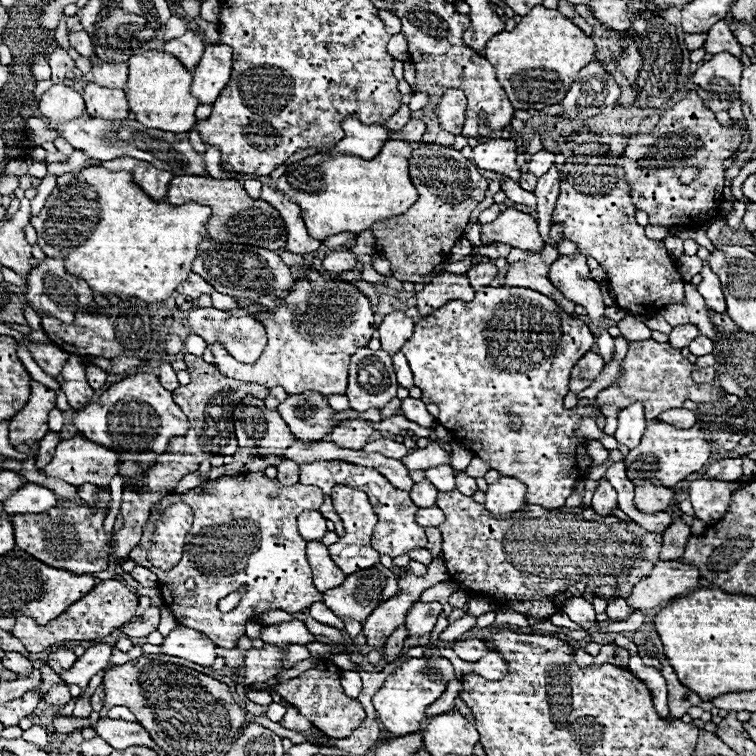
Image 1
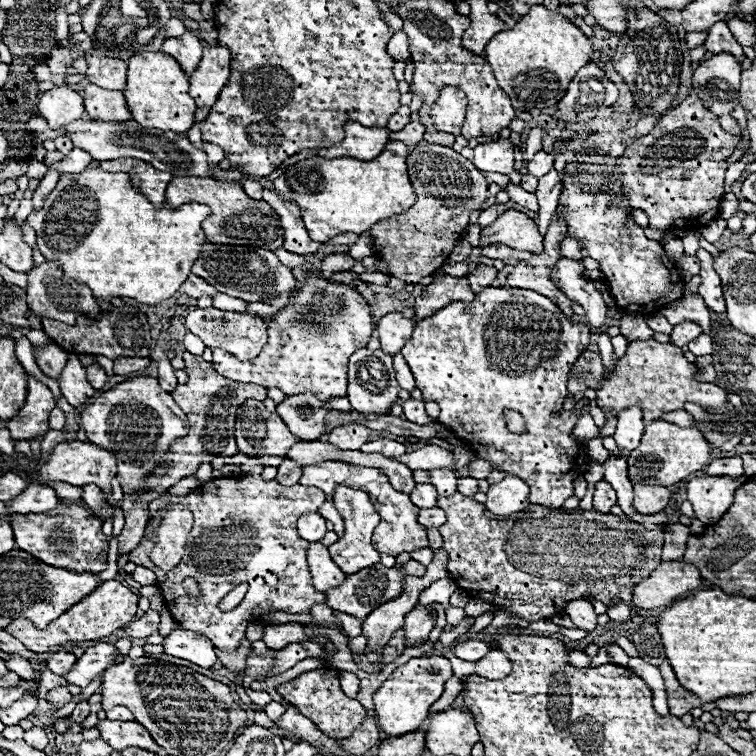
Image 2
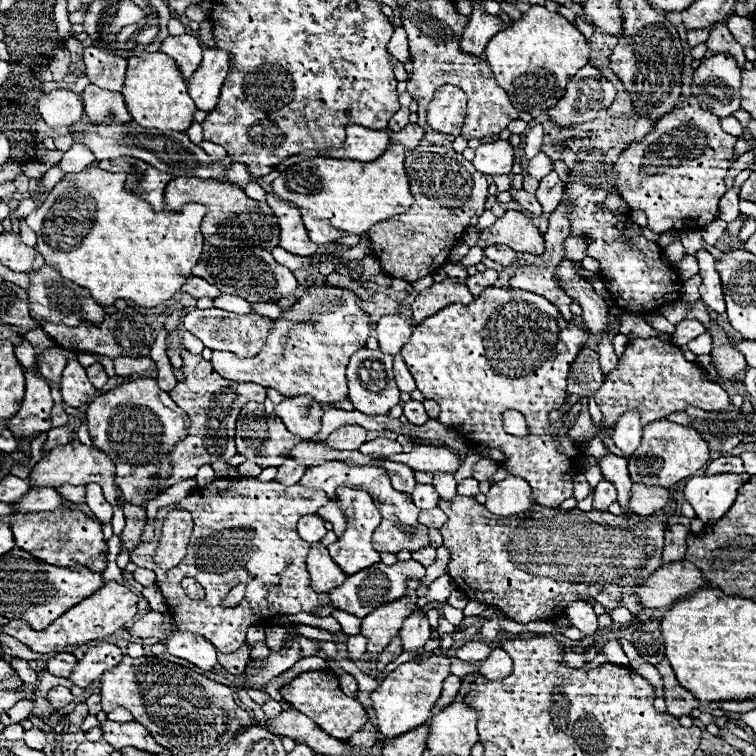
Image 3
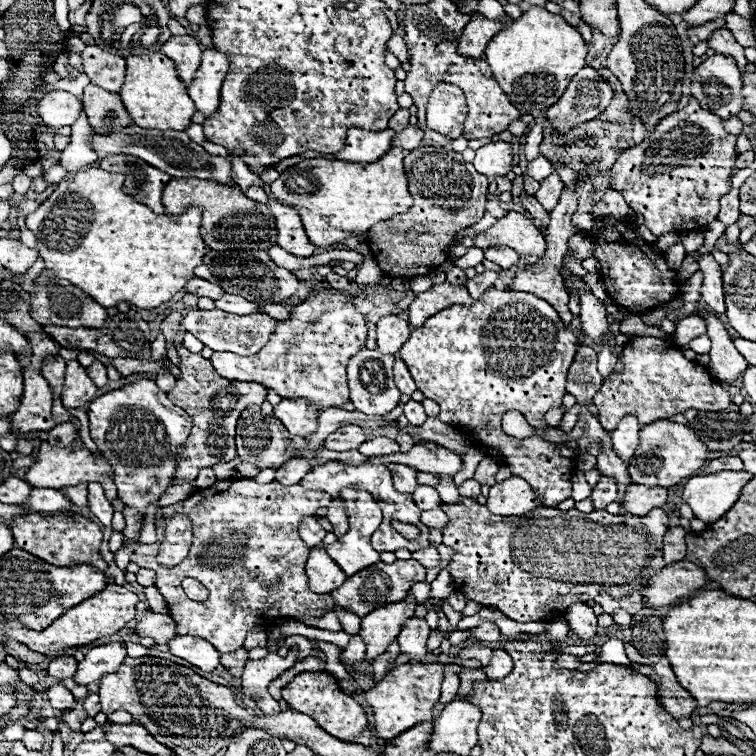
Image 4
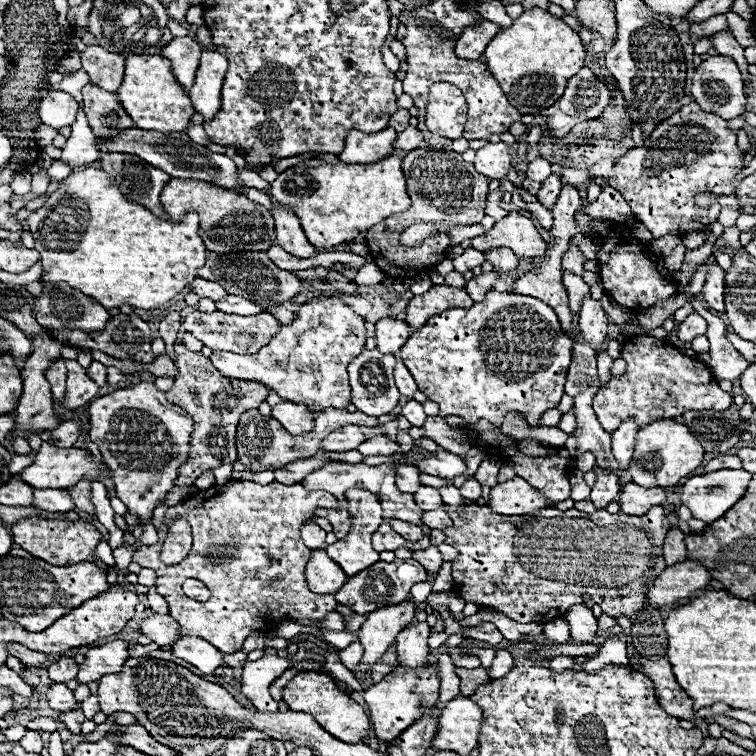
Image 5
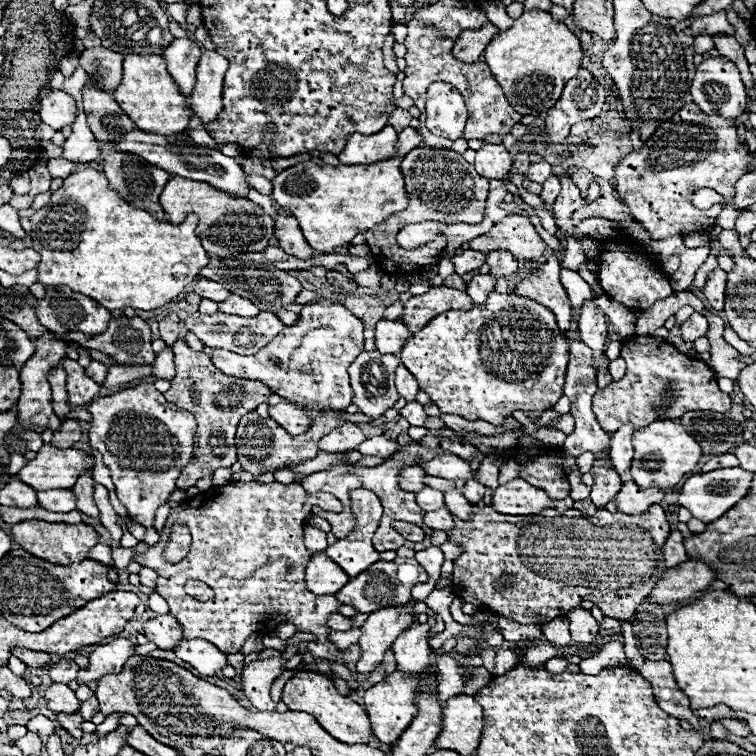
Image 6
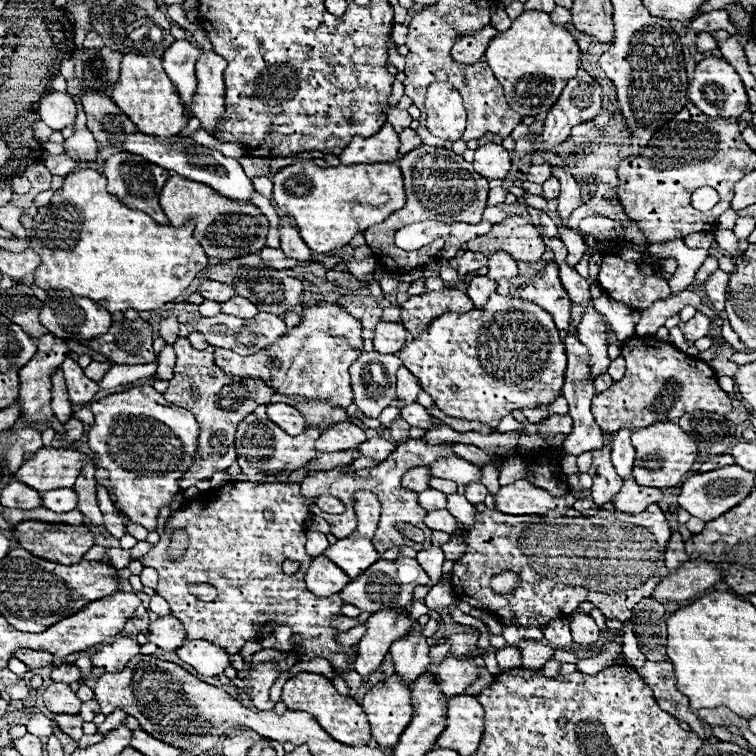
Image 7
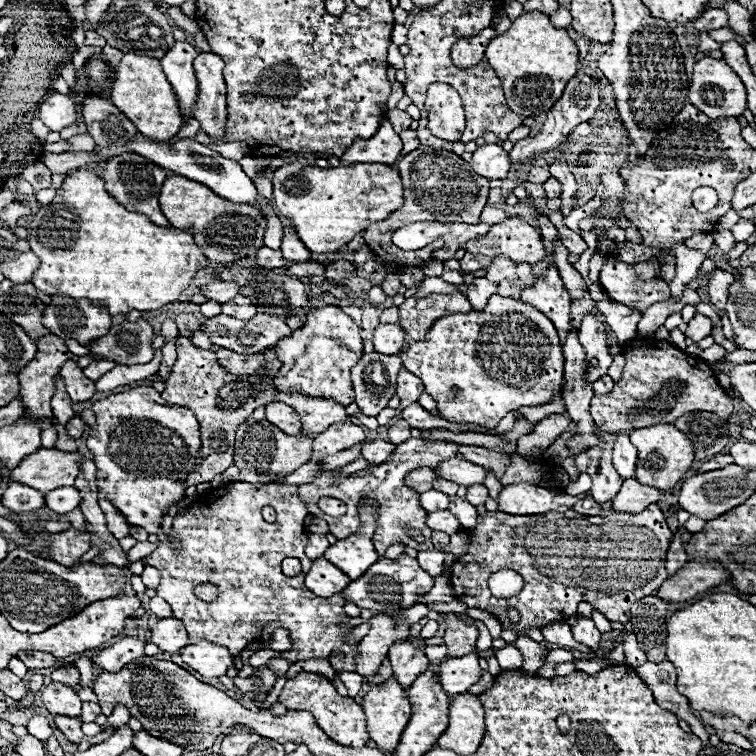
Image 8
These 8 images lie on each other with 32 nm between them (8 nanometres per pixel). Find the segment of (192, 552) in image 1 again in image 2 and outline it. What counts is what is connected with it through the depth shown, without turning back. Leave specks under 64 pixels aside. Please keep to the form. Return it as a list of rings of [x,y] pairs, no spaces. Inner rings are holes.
[[[260,476],[216,478],[204,486],[194,488],[188,496],[170,498],[171,503],[184,504],[194,514],[194,528],[182,562],[170,572],[156,572],[158,576],[156,584],[178,628],[202,634],[208,640],[212,640],[216,648],[224,652],[232,652],[244,640],[248,624],[258,622],[264,614],[278,612],[278,610],[286,614],[300,614],[310,610],[314,604],[324,604],[326,594],[320,594],[312,588],[312,578],[306,564],[308,544],[304,544],[304,540],[300,540],[296,532],[298,516],[306,512],[316,512],[324,504],[324,500],[326,500],[326,494],[320,492],[320,488],[304,488],[302,484],[282,486],[276,480],[262,480]],[[145,535],[143,541],[138,545],[138,548],[130,552],[130,562],[138,564],[138,566],[144,566],[144,568],[150,568],[152,572],[156,572],[156,566],[150,560],[150,552],[152,552],[154,547],[155,542],[152,541],[149,535]],[[184,578],[194,578],[200,584],[202,594],[198,598],[192,598],[180,586]],[[238,584],[248,584],[248,592],[244,600],[234,610],[222,612],[218,608],[220,600]]]

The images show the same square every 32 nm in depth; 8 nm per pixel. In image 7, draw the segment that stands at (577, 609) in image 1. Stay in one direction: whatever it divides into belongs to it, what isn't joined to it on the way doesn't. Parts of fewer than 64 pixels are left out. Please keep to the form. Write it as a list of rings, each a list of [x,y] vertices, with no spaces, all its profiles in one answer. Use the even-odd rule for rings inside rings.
[[[574,612],[570,620],[572,620],[570,630],[572,630],[574,642],[582,646],[596,646],[600,638],[600,630],[596,628],[596,622],[588,614],[582,614],[582,612]]]

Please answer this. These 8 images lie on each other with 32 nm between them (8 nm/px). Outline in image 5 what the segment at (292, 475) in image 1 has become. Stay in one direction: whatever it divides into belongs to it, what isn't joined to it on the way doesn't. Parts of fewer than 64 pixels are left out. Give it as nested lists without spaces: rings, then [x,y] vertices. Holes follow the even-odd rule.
[[[322,452],[316,454],[314,458],[308,458],[308,460],[300,460],[296,464],[286,464],[284,468],[276,470],[274,476],[276,476],[276,482],[280,484],[294,484],[294,482],[300,482],[306,474],[318,470],[318,468],[324,468],[326,464],[330,464],[332,458],[326,458]]]

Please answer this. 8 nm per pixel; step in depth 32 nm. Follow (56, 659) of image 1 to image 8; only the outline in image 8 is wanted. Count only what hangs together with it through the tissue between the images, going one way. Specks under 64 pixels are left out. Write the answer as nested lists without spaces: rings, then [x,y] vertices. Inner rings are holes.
[[[58,668],[58,670],[52,672],[52,680],[68,684],[72,688],[74,684],[80,682],[80,672],[76,668]]]

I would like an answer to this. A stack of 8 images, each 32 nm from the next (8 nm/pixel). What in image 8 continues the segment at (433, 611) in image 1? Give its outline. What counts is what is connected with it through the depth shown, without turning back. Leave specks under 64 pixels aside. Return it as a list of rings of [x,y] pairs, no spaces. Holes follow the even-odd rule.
[[[410,638],[408,642],[394,644],[388,652],[394,678],[404,690],[412,684],[412,680],[416,680],[420,672],[424,672],[424,668],[428,668],[428,658],[420,650],[422,646],[424,646],[422,638]]]

